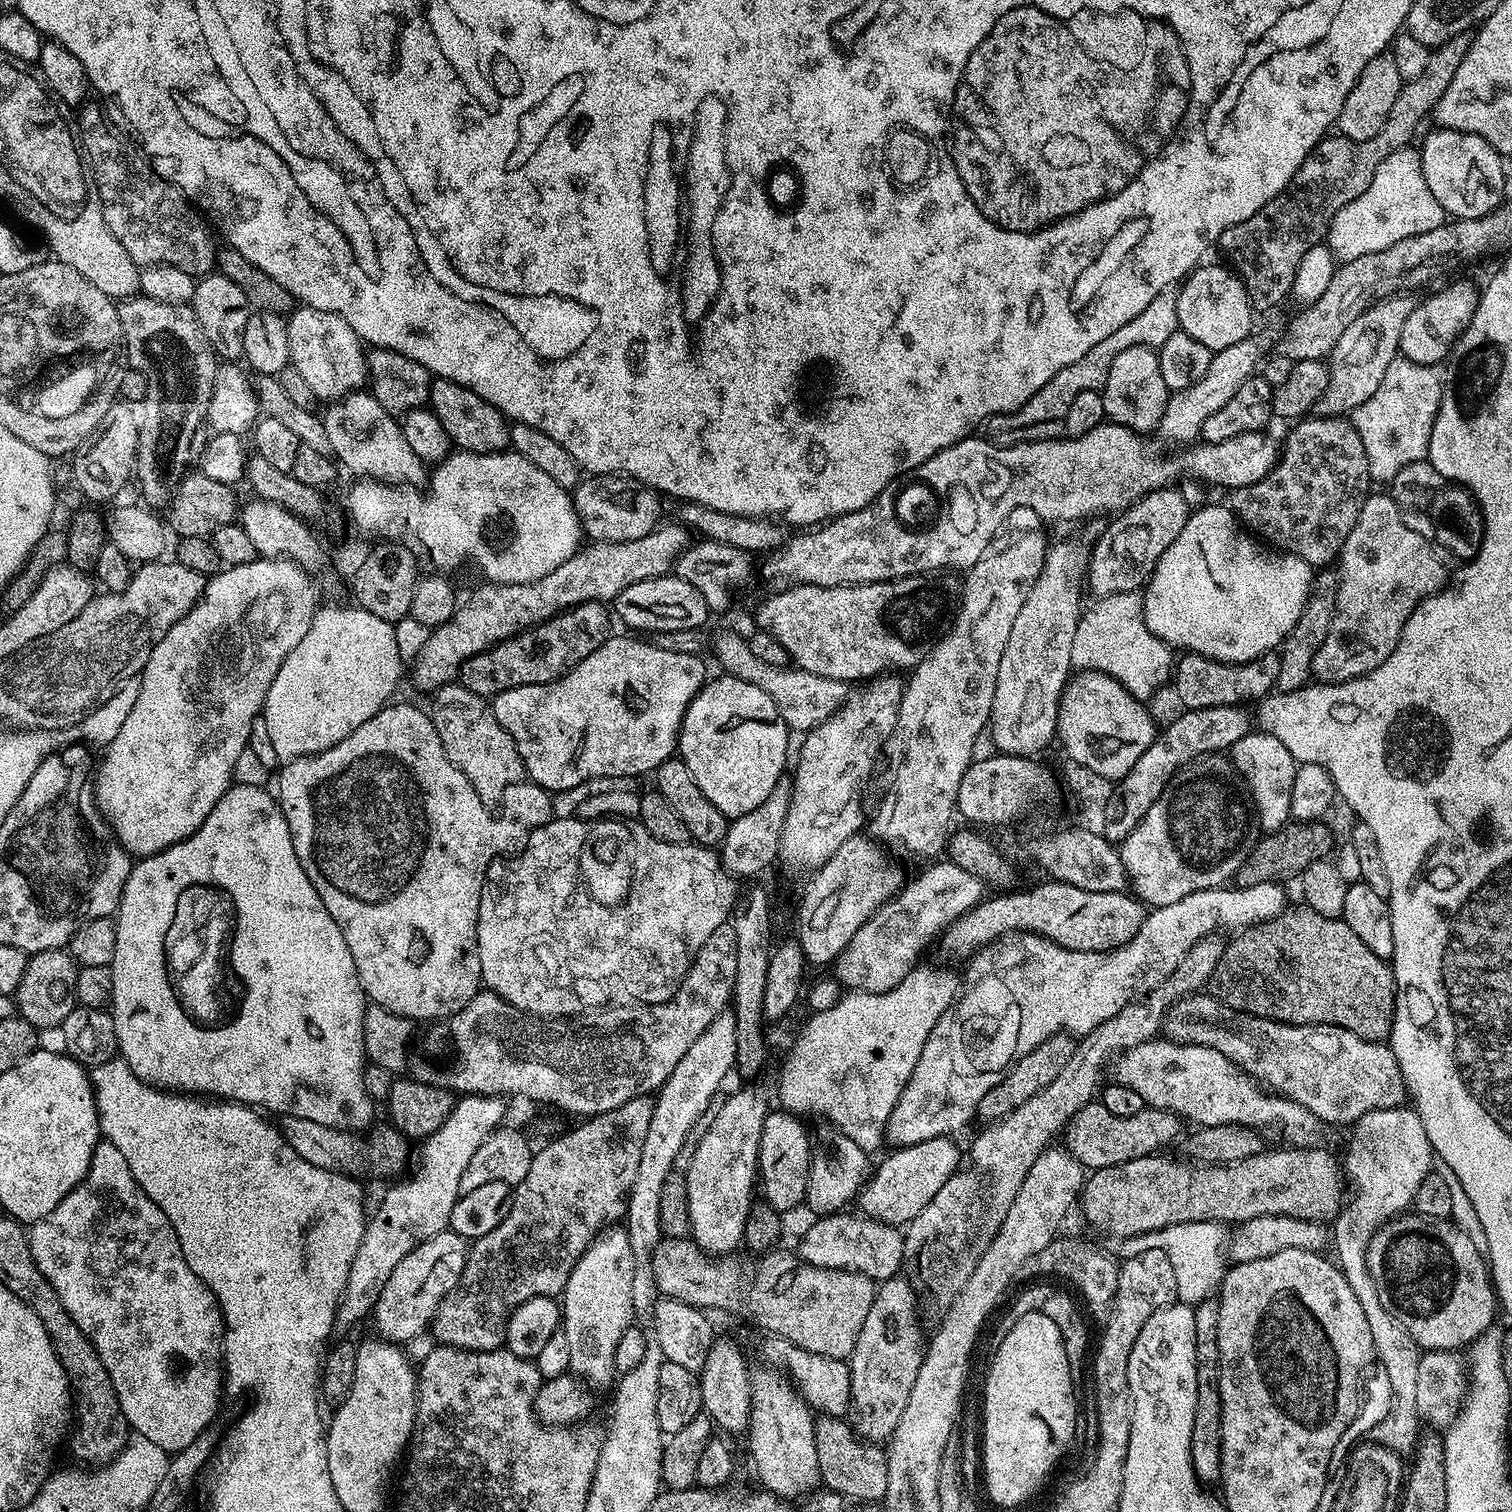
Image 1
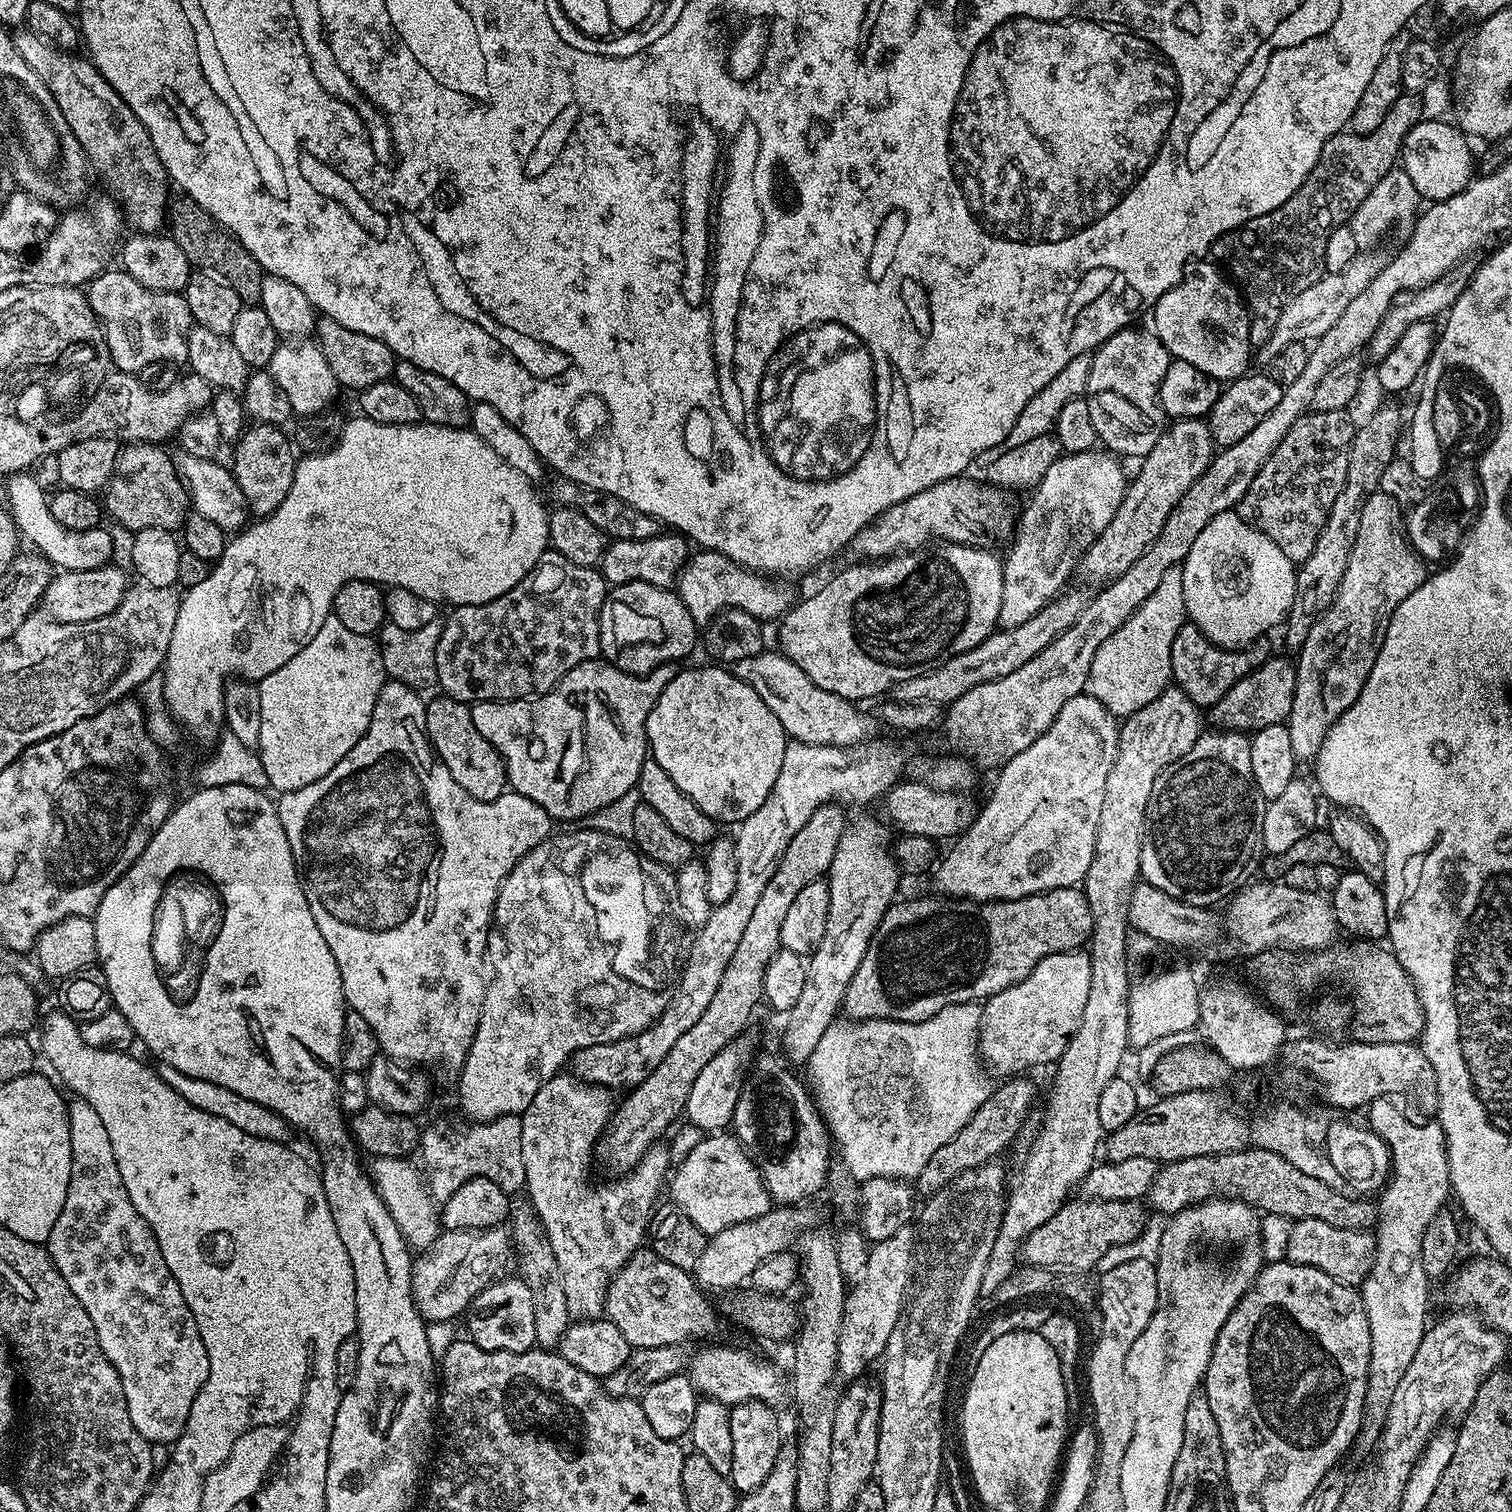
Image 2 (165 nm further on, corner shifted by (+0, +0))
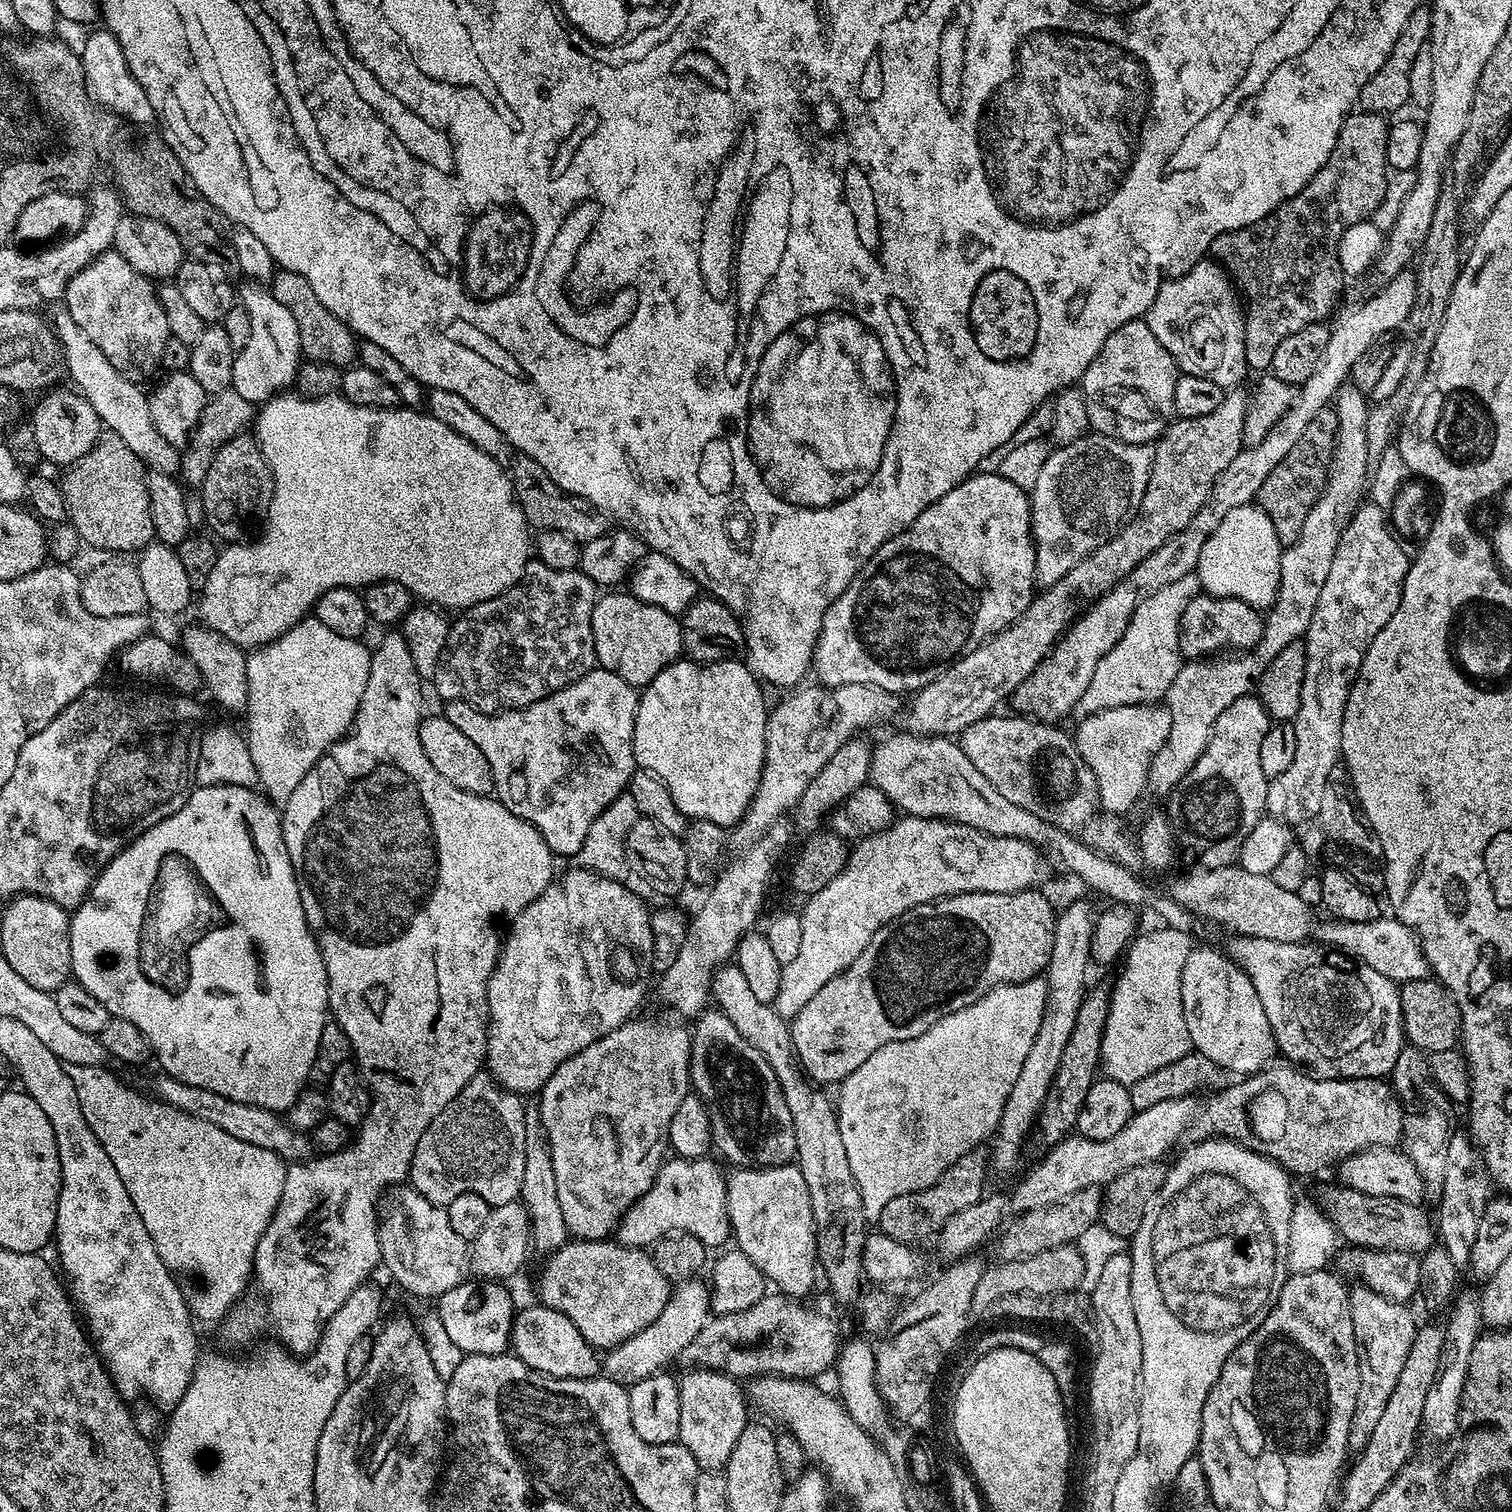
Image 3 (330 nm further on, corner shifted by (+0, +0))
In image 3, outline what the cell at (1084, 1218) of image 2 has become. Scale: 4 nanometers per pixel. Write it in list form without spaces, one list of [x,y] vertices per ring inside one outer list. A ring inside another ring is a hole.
[[[1063,1244],[1054,1250],[1042,1250],[1042,1254],[1024,1256],[1020,1260],[1005,1260],[985,1267],[978,1286],[974,1289],[973,1309],[982,1310],[990,1302],[1004,1298],[1011,1291],[1033,1291],[1038,1296],[1057,1296],[1059,1292],[1075,1292],[1083,1276],[1083,1258],[1076,1244]]]

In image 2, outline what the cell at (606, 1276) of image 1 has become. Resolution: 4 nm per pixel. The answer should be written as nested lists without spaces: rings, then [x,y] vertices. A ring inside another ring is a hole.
[[[557,1074],[544,1083],[538,1094],[534,1094],[534,1102],[530,1102],[530,1106],[520,1116],[524,1188],[528,1192],[527,1199],[532,1209],[540,1215],[544,1233],[554,1250],[554,1258],[558,1258],[558,1270],[562,1270],[562,1286],[566,1290],[568,1315],[576,1322],[599,1320],[605,1315],[604,1300],[608,1297],[608,1285],[611,1284],[613,1275],[645,1243],[644,1231],[648,1228],[656,1195],[663,1184],[665,1187],[666,1175],[670,1170],[668,1152],[663,1148],[663,1143],[657,1142],[646,1150],[638,1166],[631,1172],[619,1178],[608,1178],[612,1180],[605,1184],[592,1184],[588,1175],[592,1172],[596,1146],[612,1118],[612,1096],[609,1089],[598,1084],[587,1084],[585,1080],[578,1080],[571,1074]]]

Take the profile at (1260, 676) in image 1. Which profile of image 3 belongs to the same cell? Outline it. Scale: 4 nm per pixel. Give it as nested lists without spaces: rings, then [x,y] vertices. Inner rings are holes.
[[[1201,594],[1195,596],[1182,610],[1180,619],[1181,657],[1188,660],[1212,658],[1225,650],[1247,650],[1264,636],[1264,616],[1261,609],[1250,606],[1238,598],[1218,598]]]

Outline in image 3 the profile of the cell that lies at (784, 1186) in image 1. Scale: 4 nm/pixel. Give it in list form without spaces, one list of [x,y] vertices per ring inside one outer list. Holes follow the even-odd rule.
[[[712,1158],[702,1160],[665,1159],[650,1186],[650,1190],[646,1190],[646,1194],[642,1194],[642,1198],[638,1198],[638,1202],[634,1202],[634,1206],[630,1206],[624,1217],[620,1219],[619,1243],[626,1245],[627,1248],[647,1249],[649,1246],[657,1244],[663,1236],[674,1232],[690,1234],[701,1240],[705,1246],[712,1250],[715,1250],[719,1244],[726,1243],[727,1240],[729,1243],[732,1223],[728,1220],[727,1185],[725,1169],[720,1169],[712,1161]]]

